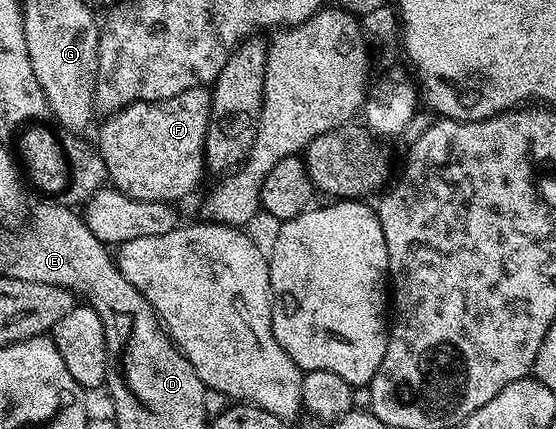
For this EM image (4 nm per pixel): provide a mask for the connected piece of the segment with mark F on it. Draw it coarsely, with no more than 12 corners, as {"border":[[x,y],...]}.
{"border":[[211,91],[110,115],[110,185],[178,203],[205,175]]}

